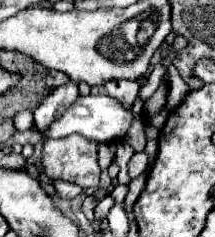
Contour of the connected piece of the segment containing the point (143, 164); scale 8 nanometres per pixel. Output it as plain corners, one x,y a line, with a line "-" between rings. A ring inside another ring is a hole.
135,152
129,160
129,176
137,178
145,168
147,168
147,154
145,152

